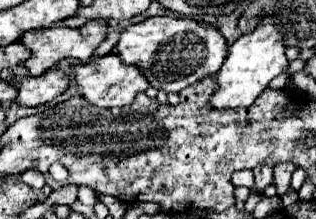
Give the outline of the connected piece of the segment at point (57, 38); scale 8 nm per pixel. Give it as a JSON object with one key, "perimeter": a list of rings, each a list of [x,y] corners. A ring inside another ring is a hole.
{"perimeter":[[[88,22],[82,28],[68,28],[68,26],[56,24],[50,28],[24,32],[20,38],[20,44],[24,44],[32,52],[32,56],[24,62],[24,68],[28,70],[30,76],[40,76],[48,68],[52,68],[56,62],[60,62],[62,58],[78,58],[78,60],[86,62],[98,48],[98,44],[104,40],[106,26],[108,26],[108,22]]]}

